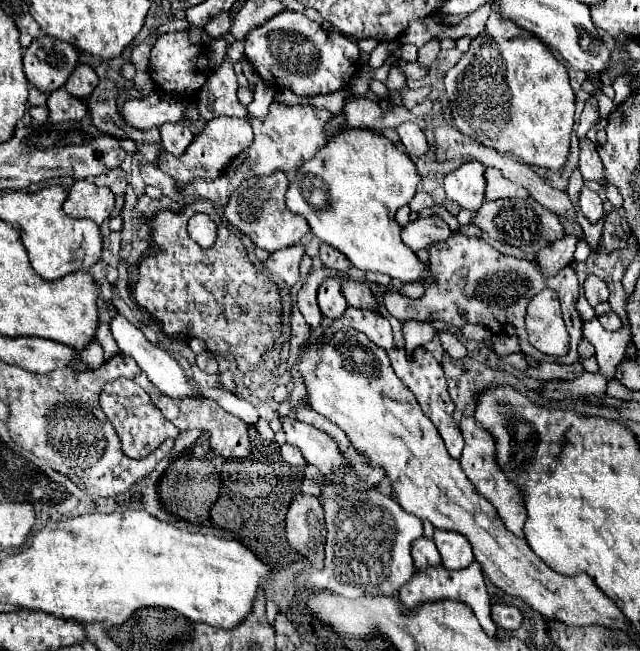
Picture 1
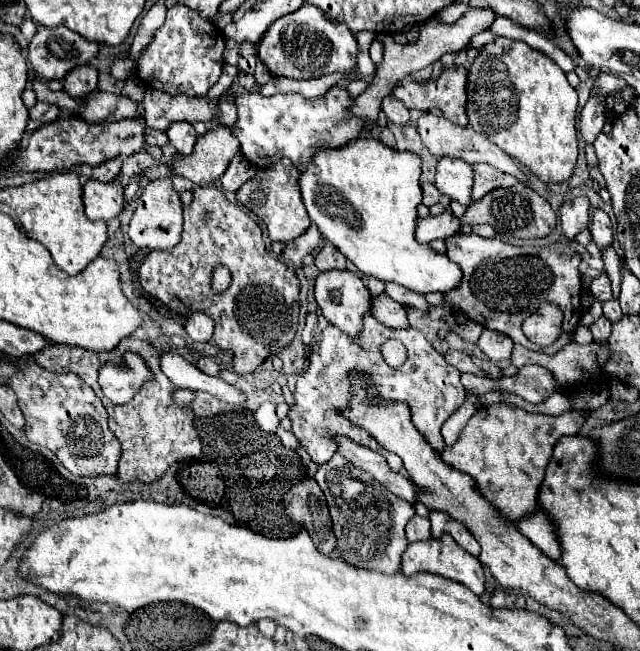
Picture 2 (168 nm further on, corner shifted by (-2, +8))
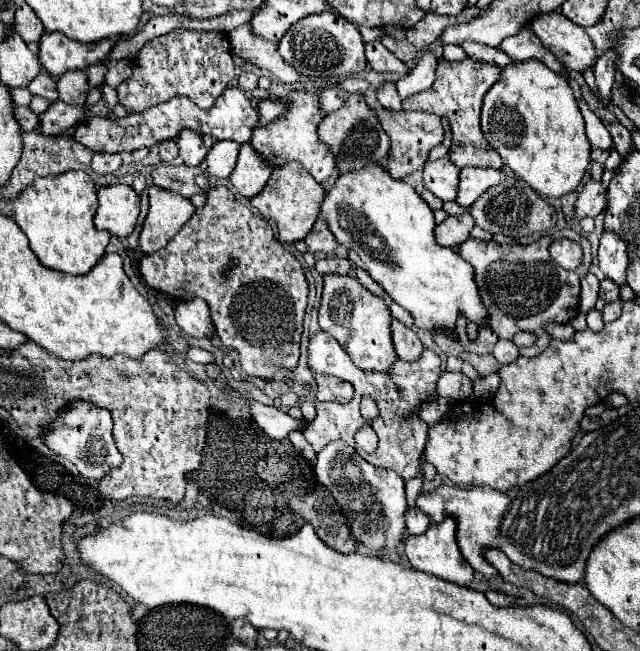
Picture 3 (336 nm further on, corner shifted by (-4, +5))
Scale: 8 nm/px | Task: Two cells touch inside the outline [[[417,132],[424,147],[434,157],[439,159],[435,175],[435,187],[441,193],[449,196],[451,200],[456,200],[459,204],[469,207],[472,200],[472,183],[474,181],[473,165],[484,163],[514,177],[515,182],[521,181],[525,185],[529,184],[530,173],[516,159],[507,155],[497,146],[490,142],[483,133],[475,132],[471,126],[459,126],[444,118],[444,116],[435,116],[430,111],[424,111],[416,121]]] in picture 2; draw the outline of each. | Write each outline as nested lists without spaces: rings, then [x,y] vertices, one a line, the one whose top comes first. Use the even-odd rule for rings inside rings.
[[[424,111],[420,118],[416,121],[417,132],[420,134],[420,139],[424,147],[437,159],[445,156],[464,160],[469,164],[489,164],[493,168],[500,170],[510,176],[514,177],[515,182],[521,181],[525,185],[529,184],[530,173],[526,170],[516,159],[507,155],[497,146],[497,144],[490,142],[483,133],[475,132],[471,126],[459,126],[444,118],[444,116],[435,116],[430,111]]]
[[[445,156],[439,159],[435,175],[435,187],[441,193],[469,207],[472,200],[472,183],[474,181],[473,165],[464,160]]]

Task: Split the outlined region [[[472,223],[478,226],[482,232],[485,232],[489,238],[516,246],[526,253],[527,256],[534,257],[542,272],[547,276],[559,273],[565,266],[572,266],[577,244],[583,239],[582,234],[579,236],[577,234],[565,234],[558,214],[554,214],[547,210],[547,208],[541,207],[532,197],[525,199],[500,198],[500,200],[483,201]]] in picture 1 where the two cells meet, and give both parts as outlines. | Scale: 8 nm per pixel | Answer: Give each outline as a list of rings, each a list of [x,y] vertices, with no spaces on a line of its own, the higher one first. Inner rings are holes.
[[[532,197],[525,199],[500,198],[500,200],[483,201],[472,221],[493,240],[520,248],[527,256],[534,257],[540,250],[565,236],[558,214],[550,212]]]
[[[565,234],[560,240],[554,240],[552,244],[540,250],[534,258],[542,272],[547,276],[555,275],[565,266],[572,266],[577,244],[582,239],[582,234]]]

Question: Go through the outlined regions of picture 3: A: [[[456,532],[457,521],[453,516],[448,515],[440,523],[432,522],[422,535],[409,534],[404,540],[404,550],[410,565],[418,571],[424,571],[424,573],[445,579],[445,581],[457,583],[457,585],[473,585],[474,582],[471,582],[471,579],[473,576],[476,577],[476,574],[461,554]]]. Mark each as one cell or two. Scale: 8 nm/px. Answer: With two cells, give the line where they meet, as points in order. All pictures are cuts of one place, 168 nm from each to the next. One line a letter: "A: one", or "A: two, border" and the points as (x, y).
A: one

